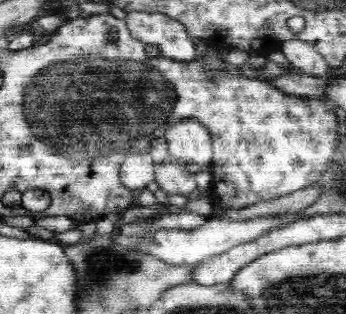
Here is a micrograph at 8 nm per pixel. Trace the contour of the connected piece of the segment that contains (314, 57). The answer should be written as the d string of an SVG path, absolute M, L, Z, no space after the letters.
M304 40L286 41L280 51L288 58L290 67L300 70L302 74L327 77L328 63L311 43Z

